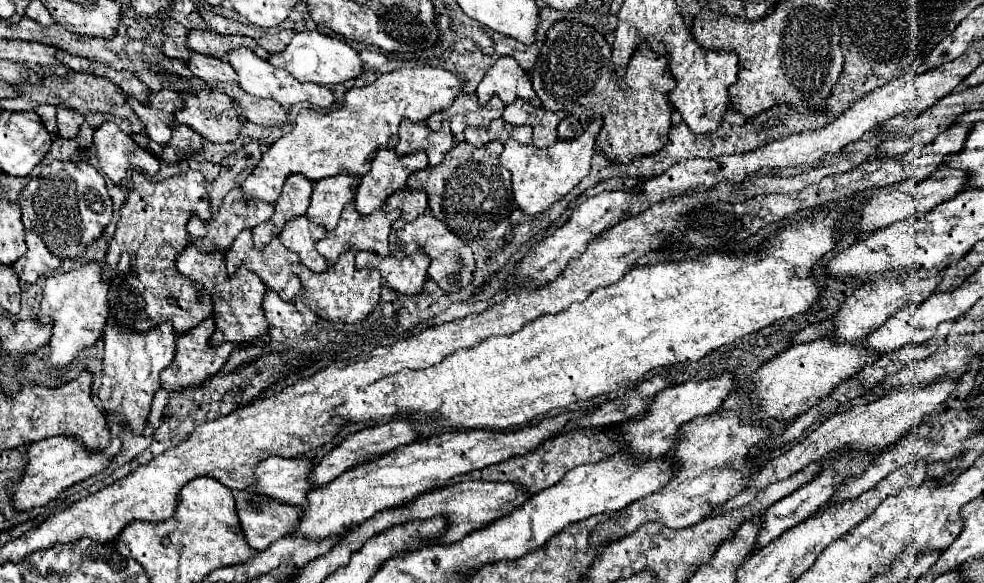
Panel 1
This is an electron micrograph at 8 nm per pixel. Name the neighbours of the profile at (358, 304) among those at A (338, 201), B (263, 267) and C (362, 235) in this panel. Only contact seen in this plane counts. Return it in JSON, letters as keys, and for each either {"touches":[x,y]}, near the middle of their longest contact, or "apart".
{"A":"apart","B":{"touches":[296,274]},"C":{"touches":[340,255]}}

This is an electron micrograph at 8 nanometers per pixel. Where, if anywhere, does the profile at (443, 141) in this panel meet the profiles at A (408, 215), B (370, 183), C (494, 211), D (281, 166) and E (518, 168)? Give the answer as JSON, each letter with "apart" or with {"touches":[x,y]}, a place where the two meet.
{"A":"apart","B":{"touches":[412,153]},"C":{"touches":[443,158]},"D":{"touches":[399,126]},"E":"apart"}

